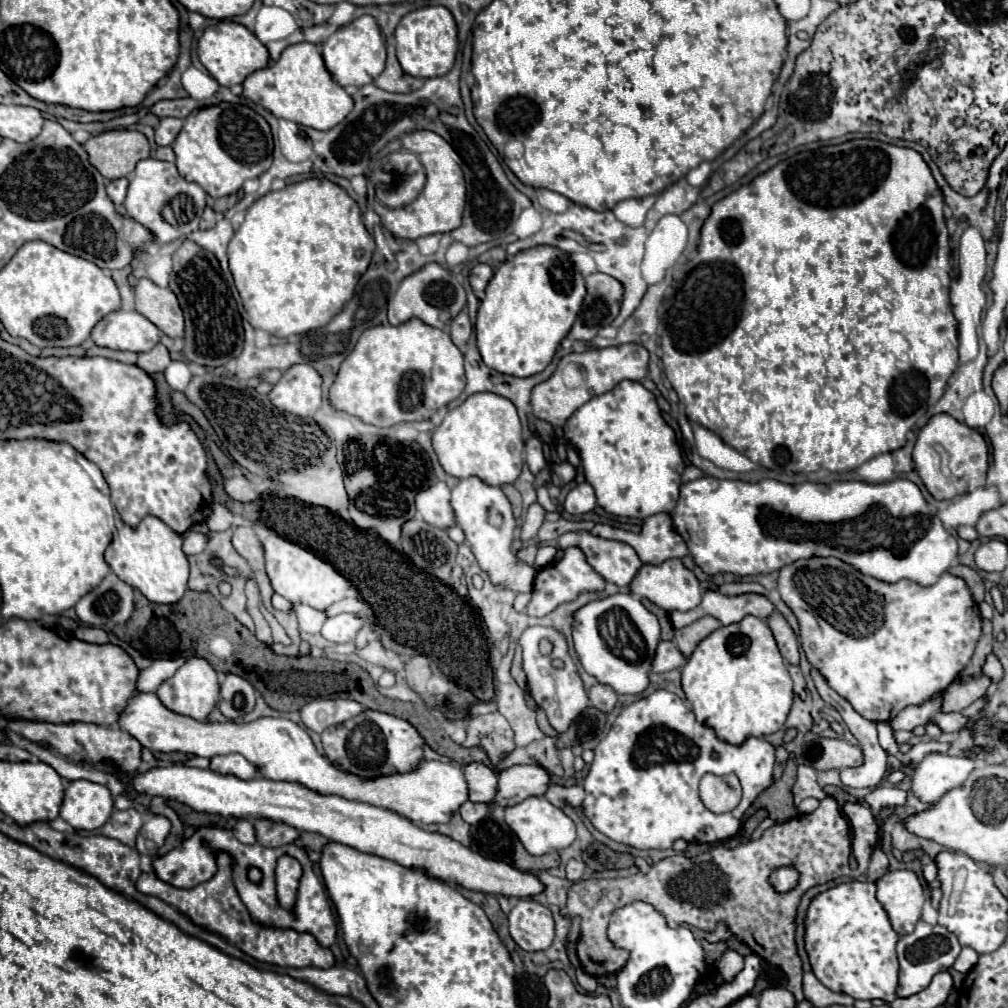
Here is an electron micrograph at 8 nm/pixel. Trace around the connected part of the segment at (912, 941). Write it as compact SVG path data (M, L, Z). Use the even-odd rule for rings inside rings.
M918 922L912 934L906 934L898 942L898 960L900 960L900 986L898 996L912 996L912 992L920 992L920 988L928 986L928 980L936 972L948 970L956 956L960 954L960 942L952 932L948 932L944 926L930 926L926 922Z

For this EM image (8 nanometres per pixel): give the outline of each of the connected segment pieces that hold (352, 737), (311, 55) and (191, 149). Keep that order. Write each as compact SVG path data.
M364 710L360 716L344 722L342 726L324 730L322 746L326 758L334 766L366 780L410 772L422 762L424 756L424 738L418 734L418 730L410 722L378 710Z
M300 42L288 46L280 60L272 66L266 66L246 78L244 98L260 104L276 118L292 120L302 126L310 126L316 130L330 130L340 124L354 108L352 96L332 80L330 72L324 66L320 50L310 42Z
M220 102L194 110L174 142L176 166L184 180L196 182L212 198L234 194L248 178L258 178L272 164L272 132L268 122L244 104Z

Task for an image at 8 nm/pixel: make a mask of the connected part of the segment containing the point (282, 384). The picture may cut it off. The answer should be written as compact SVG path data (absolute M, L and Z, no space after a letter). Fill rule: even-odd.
M296 364L282 374L268 398L284 412L310 418L322 404L322 378L310 364Z

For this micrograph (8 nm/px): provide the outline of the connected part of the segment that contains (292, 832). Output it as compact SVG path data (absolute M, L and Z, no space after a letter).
M254 820L254 830L256 840L268 848L292 844L300 838L300 832L296 832L296 828L284 828L284 824L268 824L268 820Z

